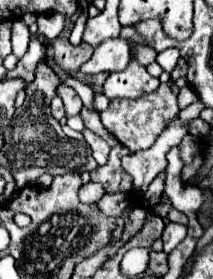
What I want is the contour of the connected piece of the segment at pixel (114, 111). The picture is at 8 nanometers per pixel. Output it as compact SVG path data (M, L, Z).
M164 82L152 94L146 94L138 100L110 100L110 106L104 110L104 128L116 136L116 140L130 150L146 150L162 134L172 118L180 112L176 104L176 94L170 90L170 84Z

